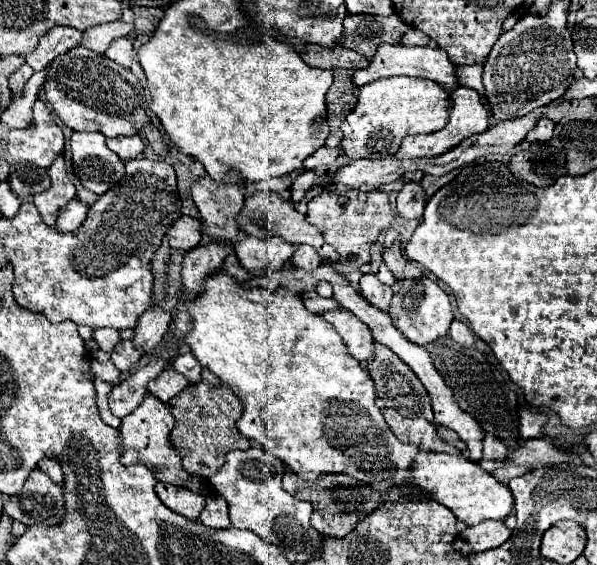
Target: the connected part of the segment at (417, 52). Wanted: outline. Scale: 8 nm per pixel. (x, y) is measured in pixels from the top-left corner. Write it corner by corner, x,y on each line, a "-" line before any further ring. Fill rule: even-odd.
379,45
375,57
371,59
369,67
359,69
355,73
355,87
371,83
375,79
383,77
393,77
393,75
407,75
407,77
417,77
417,79
431,79
439,85
445,85
449,89
455,89
459,85
457,75
455,75
455,65
451,63
447,51
443,49
431,49
431,47
405,47
405,45

